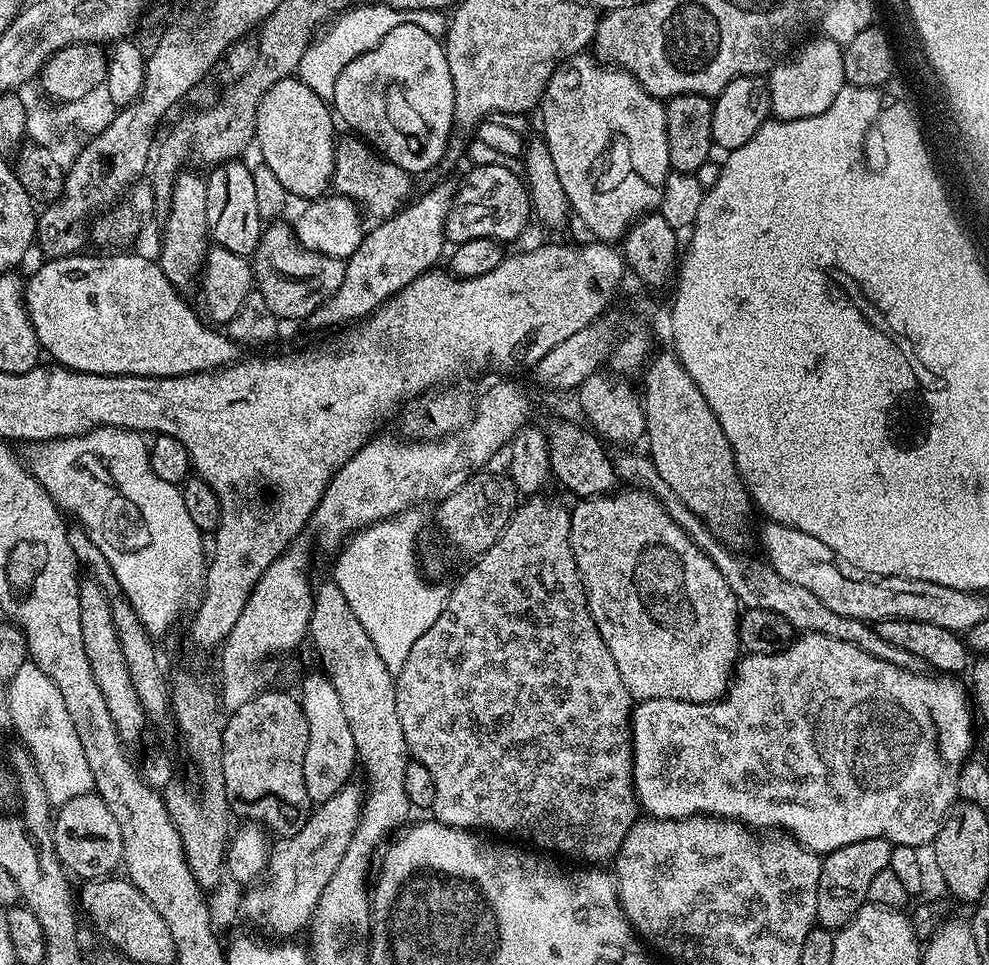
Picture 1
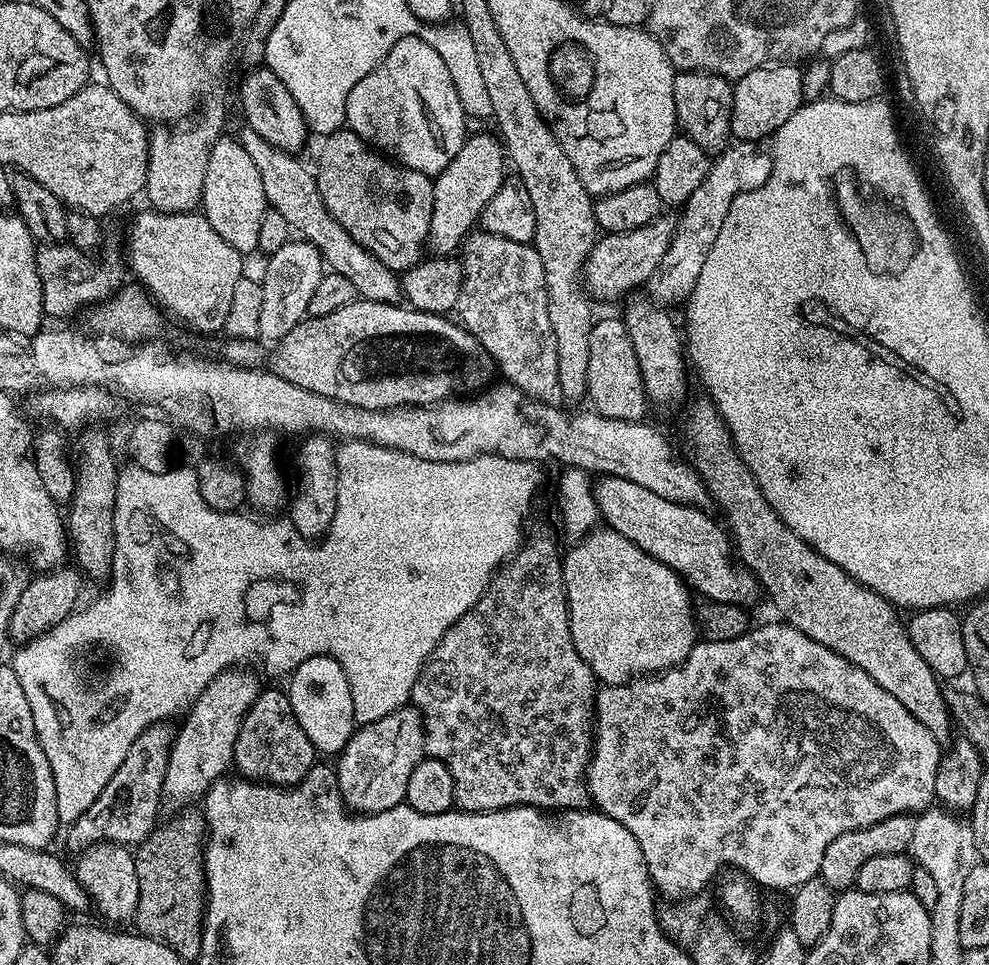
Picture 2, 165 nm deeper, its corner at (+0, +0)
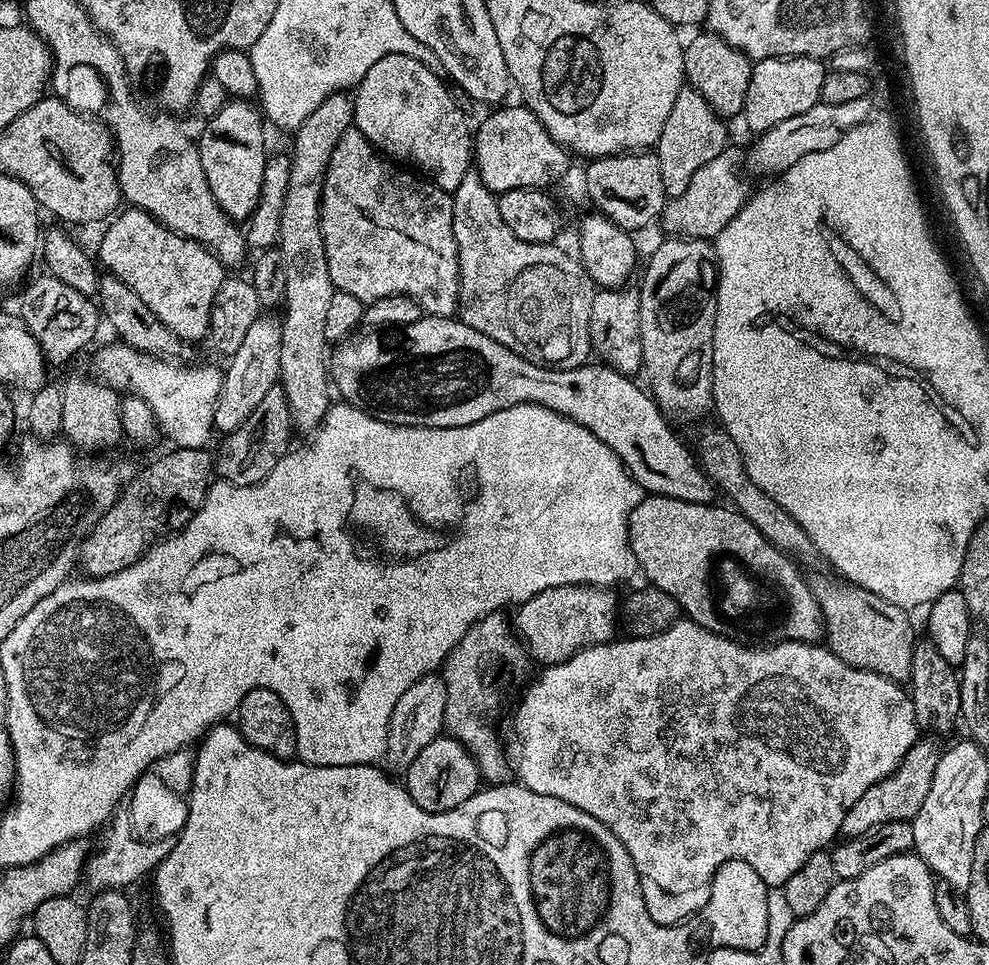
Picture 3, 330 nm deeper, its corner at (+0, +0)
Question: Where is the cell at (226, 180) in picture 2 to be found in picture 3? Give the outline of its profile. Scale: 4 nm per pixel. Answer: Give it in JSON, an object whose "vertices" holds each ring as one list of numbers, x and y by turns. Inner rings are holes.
{"vertices":[[232,98,222,106,222,110,207,117,205,124,208,125,204,133,198,136,198,147,202,170,206,172,206,182,210,184,210,194,229,219,235,222,247,221,258,206,264,185,265,121,255,103,244,98]]}

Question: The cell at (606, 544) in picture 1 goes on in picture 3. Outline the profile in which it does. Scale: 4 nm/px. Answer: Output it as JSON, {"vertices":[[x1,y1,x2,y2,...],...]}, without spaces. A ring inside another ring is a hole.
{"vertices":[[567,584,554,586,534,594,534,598,524,601,515,609,514,628,533,661,541,660,541,665,560,664,578,654,584,648,595,644,606,644,618,632,618,596,612,588,595,588,589,584]]}

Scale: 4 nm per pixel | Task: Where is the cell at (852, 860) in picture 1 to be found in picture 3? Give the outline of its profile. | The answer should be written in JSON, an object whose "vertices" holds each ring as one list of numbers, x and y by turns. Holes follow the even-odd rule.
{"vertices":[[932,738,917,739,916,745,908,751,906,758,882,782,870,786,850,810,846,810,846,818,842,818,840,836,861,836,874,828,881,828,886,822,895,820,911,820,922,810,922,802,926,802,926,794,930,794,930,782,934,778,934,770,940,761,941,745,936,745]]}

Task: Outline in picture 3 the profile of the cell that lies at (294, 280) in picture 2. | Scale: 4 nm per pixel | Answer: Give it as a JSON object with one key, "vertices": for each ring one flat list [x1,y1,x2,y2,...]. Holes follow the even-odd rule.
{"vertices":[[262,314,250,326,244,335,238,350,233,356,227,357,228,369,223,369,222,390,214,410,214,425,221,428,221,433,233,432,250,414,254,414,254,406,262,402,262,398,271,388,277,387,280,379,280,322,272,314]]}

